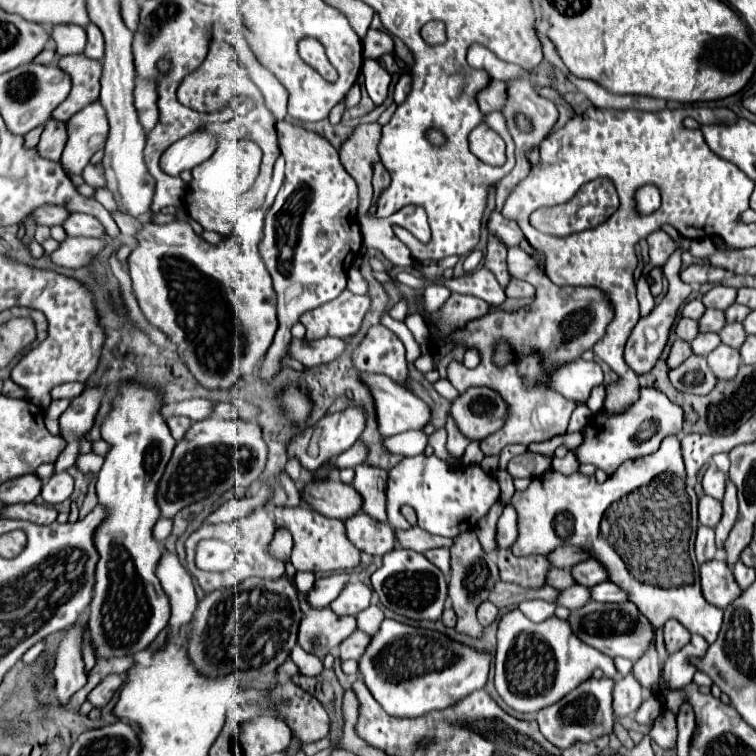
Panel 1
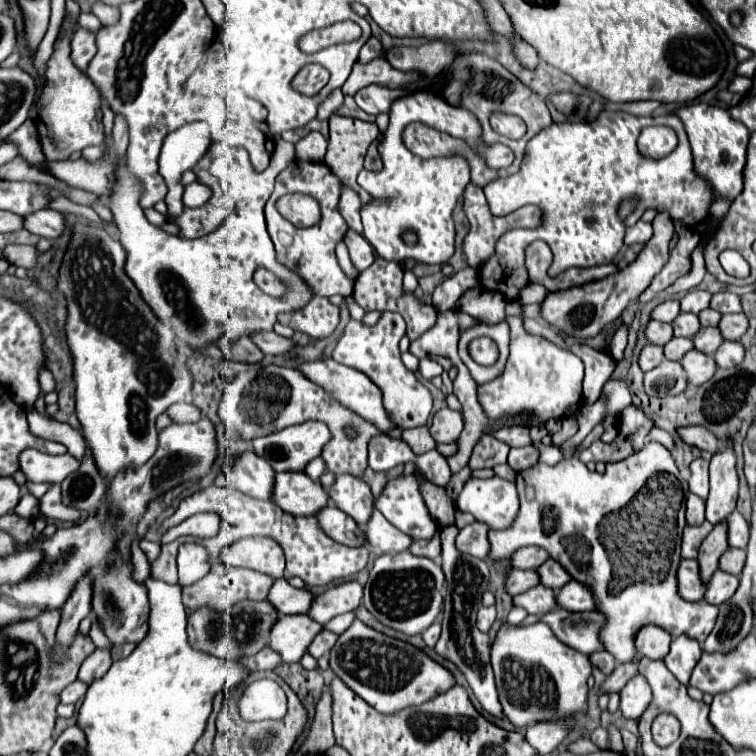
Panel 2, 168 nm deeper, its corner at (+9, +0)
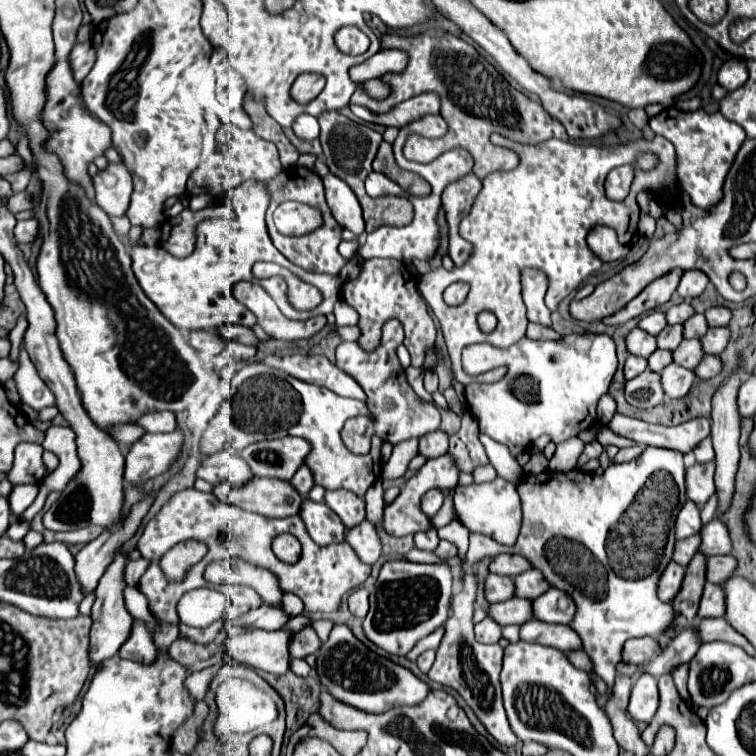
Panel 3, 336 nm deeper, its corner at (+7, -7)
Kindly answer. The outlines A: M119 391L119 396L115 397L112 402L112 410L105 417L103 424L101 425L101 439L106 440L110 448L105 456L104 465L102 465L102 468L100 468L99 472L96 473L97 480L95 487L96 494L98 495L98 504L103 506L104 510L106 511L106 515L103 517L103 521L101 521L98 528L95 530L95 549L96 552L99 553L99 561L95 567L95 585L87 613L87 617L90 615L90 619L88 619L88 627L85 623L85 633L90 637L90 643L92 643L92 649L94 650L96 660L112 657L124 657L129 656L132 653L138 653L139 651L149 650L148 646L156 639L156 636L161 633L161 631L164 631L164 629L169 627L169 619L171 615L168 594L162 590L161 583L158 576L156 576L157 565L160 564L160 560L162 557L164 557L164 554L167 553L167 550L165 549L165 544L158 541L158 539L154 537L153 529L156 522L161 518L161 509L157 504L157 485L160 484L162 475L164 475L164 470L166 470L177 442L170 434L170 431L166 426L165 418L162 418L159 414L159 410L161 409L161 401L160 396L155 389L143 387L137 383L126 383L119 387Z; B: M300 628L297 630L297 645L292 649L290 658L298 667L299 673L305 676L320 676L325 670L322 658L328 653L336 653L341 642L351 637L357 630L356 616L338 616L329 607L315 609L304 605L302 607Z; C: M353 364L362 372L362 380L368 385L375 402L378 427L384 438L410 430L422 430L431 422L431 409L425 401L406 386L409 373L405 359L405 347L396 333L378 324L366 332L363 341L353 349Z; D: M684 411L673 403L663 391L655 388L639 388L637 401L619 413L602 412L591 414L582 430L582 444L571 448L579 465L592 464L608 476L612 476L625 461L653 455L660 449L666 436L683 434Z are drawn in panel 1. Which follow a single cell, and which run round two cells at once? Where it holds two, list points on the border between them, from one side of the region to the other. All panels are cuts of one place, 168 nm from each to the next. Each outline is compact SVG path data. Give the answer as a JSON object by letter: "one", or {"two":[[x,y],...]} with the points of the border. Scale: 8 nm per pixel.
{"A":"one","B":{"two":[[297,645],[312,655],[321,658]]},"C":{"two":[[362,373],[366,371],[385,374],[398,383],[405,384]]},"D":"one"}

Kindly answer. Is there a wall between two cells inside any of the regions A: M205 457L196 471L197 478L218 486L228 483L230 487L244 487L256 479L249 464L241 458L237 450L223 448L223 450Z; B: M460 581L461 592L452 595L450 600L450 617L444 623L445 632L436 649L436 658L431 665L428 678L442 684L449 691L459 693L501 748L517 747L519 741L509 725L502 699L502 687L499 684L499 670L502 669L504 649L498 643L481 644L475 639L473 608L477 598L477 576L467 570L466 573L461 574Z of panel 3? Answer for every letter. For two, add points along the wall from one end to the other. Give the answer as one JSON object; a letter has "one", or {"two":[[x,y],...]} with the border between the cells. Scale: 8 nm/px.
{"A":"one","B":"one"}

